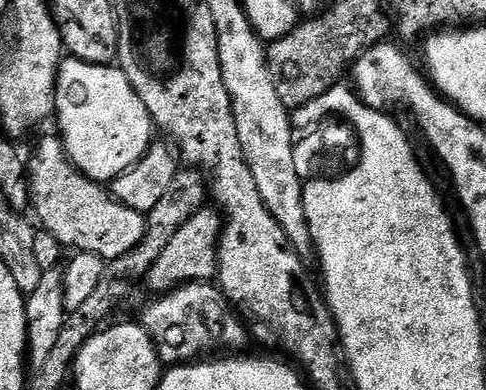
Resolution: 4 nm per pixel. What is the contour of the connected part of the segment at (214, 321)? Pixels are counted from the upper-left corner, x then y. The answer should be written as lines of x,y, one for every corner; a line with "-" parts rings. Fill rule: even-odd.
187,281
152,299
154,301
142,311
139,323
145,328
147,335
151,335
157,354
166,366
193,363
202,355
241,351
249,337
251,341
246,322
238,316
216,284

